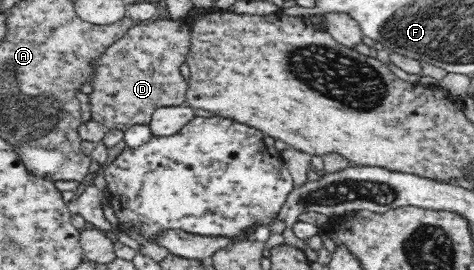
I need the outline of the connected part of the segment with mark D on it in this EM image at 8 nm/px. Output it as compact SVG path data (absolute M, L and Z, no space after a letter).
M165 18L132 25L104 54L92 60L94 78L86 103L91 119L106 129L125 131L129 125L149 123L157 107L184 105L188 83L180 73L180 64L188 52L190 25L185 20Z

